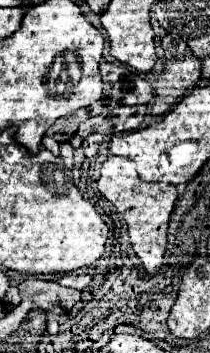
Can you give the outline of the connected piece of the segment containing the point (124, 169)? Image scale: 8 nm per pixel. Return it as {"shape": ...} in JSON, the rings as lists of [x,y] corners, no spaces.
{"shape":[[[109,156],[101,166],[101,178],[97,182],[99,192],[113,202],[113,206],[123,214],[131,238],[131,246],[141,260],[141,266],[147,274],[155,276],[161,268],[161,260],[167,244],[167,226],[169,216],[173,212],[173,204],[177,200],[177,188],[165,182],[143,182],[137,176],[135,164],[127,158]]]}

